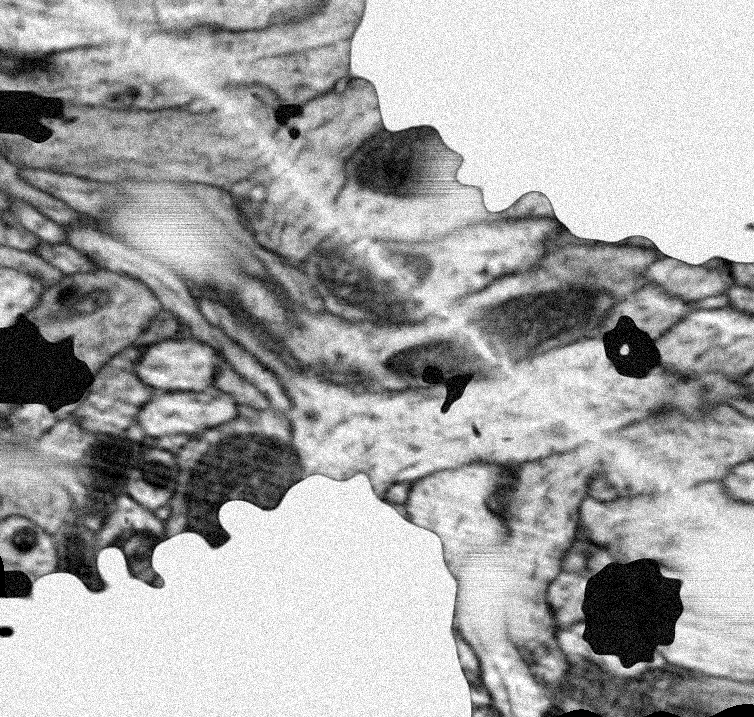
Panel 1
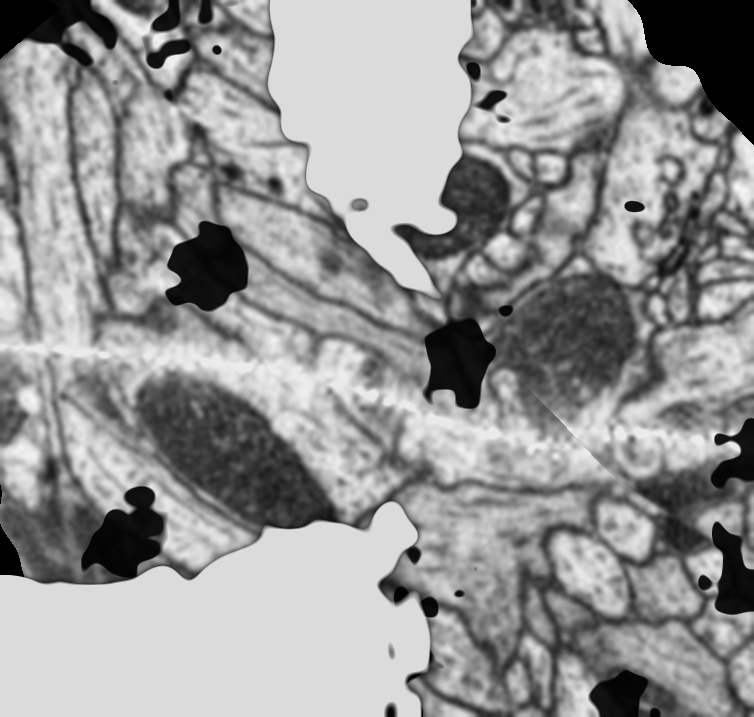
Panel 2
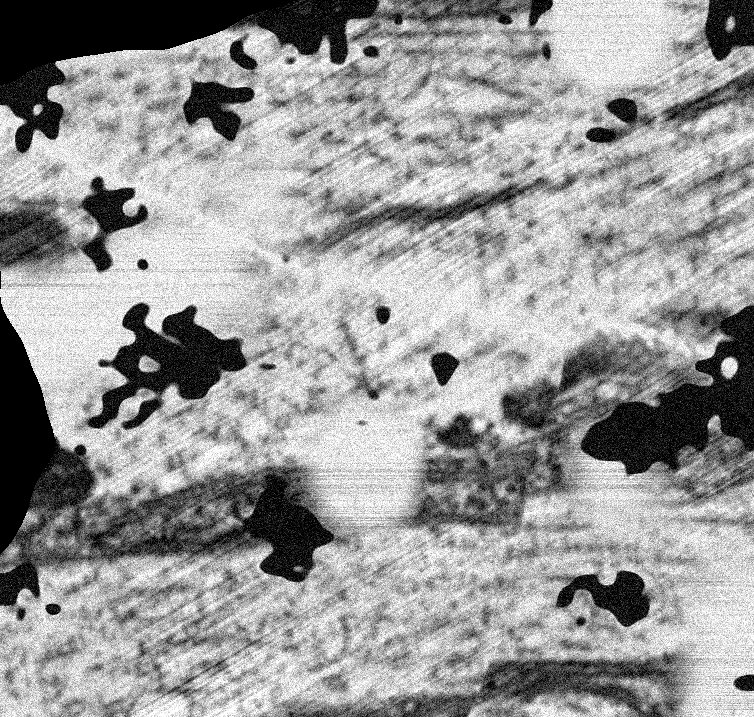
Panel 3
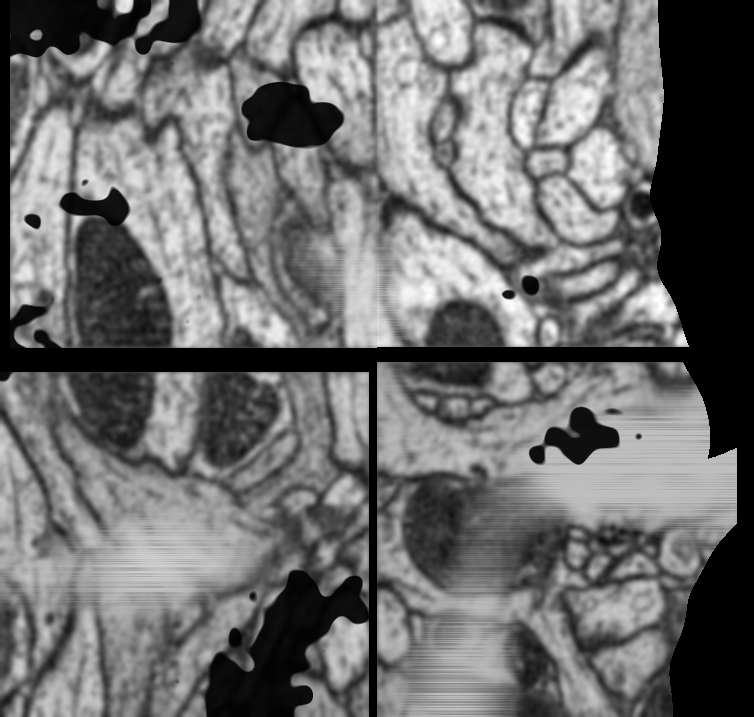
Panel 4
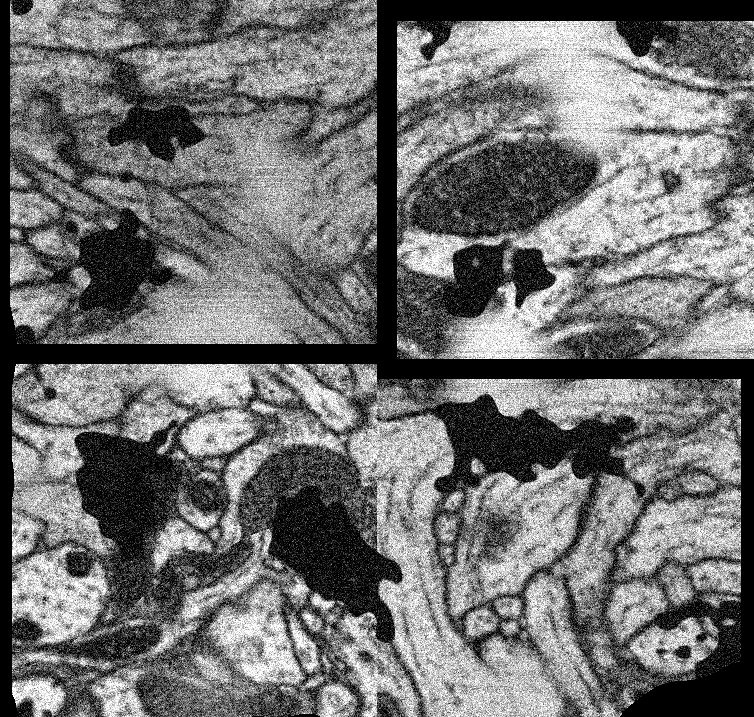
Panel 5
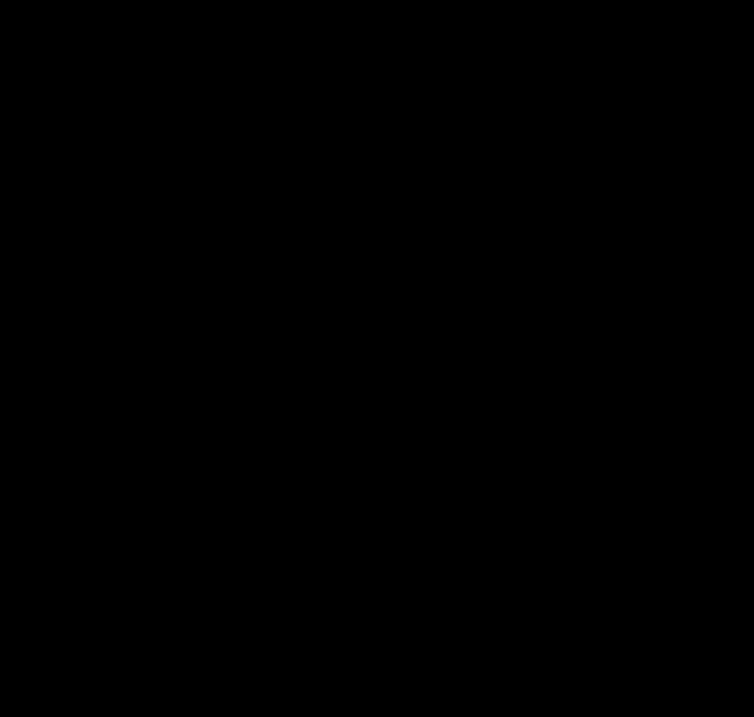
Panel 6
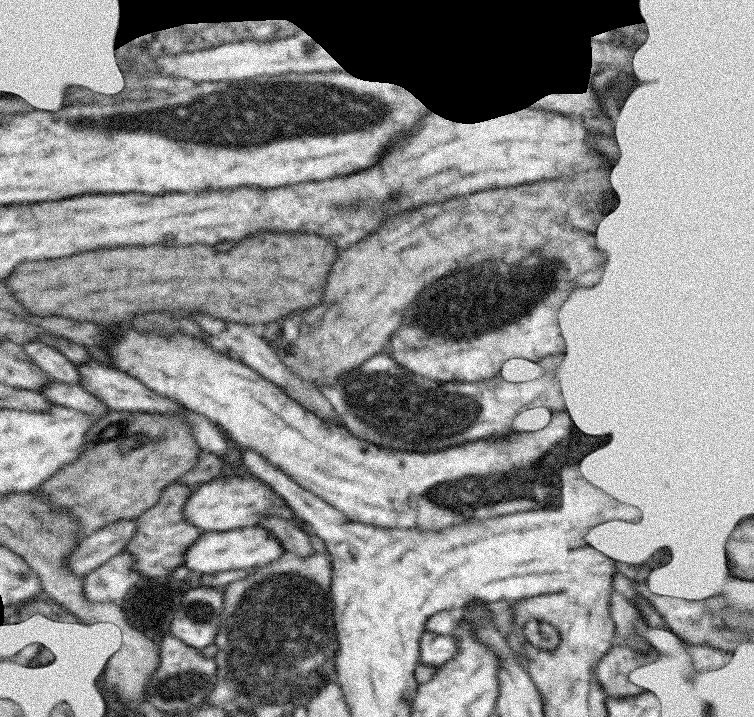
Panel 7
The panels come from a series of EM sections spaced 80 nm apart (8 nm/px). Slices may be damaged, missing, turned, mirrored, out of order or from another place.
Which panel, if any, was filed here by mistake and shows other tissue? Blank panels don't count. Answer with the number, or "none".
3

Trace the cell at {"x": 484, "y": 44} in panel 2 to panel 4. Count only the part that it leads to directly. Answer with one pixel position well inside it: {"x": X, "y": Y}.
{"x": 574, "y": 219}

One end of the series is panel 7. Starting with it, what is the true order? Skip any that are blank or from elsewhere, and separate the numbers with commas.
7, 1, 5, 4, 2

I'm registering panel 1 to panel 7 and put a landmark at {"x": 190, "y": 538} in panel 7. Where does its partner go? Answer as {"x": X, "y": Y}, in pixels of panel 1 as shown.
{"x": 156, "y": 397}

